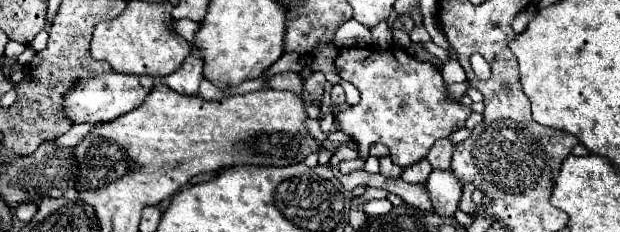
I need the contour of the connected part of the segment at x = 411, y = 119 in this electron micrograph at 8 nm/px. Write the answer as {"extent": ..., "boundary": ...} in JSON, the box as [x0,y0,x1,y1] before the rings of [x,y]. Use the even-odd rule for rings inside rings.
{"extent":[334,46,472,168],"boundary":[[[376,46],[342,48],[334,58],[334,68],[342,80],[360,90],[360,102],[346,112],[340,112],[338,122],[344,134],[358,143],[359,157],[366,161],[372,142],[390,148],[394,164],[406,168],[424,160],[430,146],[438,138],[448,138],[456,128],[464,126],[472,114],[468,106],[446,100],[442,74],[430,62],[420,62],[402,46],[386,50]]]}

